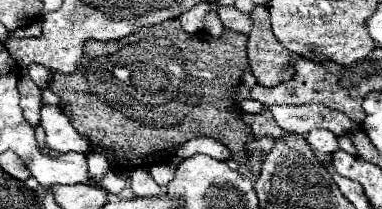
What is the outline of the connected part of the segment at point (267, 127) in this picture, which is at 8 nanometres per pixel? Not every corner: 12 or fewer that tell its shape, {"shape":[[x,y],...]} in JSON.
{"shape":[[267,107],[259,115],[243,113],[255,139],[263,135],[277,139],[283,129],[277,127]]}

